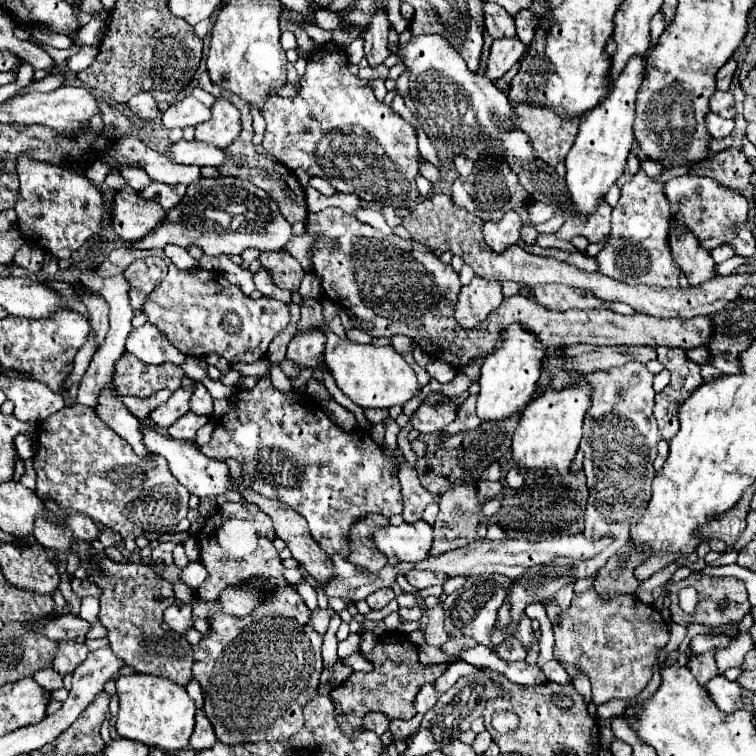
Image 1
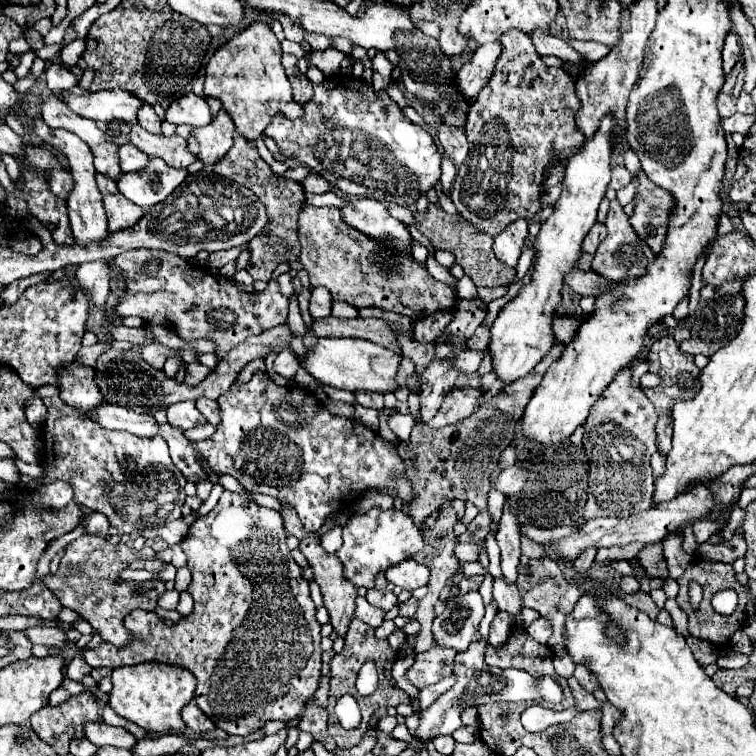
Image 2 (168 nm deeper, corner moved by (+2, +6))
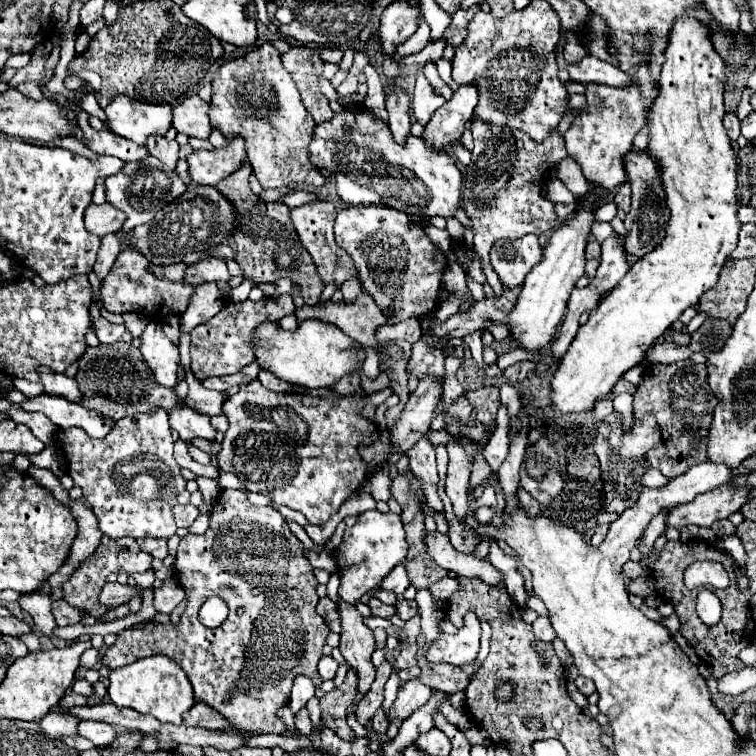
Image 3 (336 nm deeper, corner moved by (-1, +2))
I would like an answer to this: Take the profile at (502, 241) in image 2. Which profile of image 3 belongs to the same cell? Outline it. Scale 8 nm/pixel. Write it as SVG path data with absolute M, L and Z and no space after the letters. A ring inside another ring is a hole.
M525 235L517 241L497 241L489 255L501 283L509 289L515 289L523 285L527 273L539 263L539 259L543 259L543 249L535 235Z

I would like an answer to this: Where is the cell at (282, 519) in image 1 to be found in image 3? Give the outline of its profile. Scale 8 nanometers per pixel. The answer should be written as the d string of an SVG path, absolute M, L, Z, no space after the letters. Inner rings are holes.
M339 603L339 615L341 615L341 653L345 661L351 665L351 669L357 671L357 691L361 695L369 693L373 681L375 681L375 665L371 661L371 655L375 651L375 637L369 627L363 625L361 613L355 609L355 605Z

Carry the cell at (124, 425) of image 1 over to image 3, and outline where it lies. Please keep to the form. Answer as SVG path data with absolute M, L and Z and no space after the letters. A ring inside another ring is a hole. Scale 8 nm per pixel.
M39 367L37 369L43 389L47 393L57 393L61 397L65 397L67 401L79 401L79 387L75 387L75 379L63 375L63 373L55 373L49 367Z

